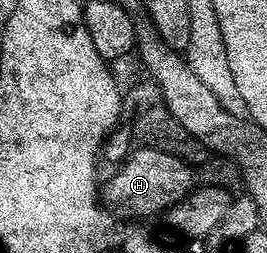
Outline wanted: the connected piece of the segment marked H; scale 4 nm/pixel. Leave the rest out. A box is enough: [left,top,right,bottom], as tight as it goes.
[101,147,193,216]

